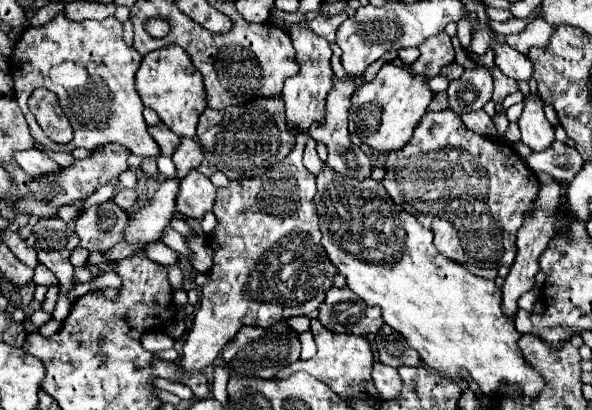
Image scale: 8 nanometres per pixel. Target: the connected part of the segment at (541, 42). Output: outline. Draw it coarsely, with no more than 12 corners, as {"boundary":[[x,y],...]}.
{"boundary":[[535,18],[507,44],[523,54],[531,46],[545,48],[557,26]]}

